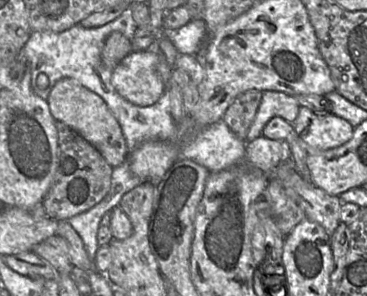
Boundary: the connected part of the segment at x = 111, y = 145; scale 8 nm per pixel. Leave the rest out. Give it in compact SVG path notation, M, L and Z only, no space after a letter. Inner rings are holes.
M62 78L53 86L46 100L53 118L93 145L111 167L118 167L128 158L126 140L121 127L99 95L71 78Z

